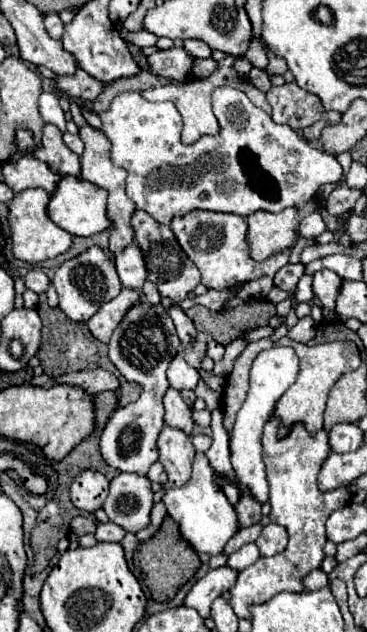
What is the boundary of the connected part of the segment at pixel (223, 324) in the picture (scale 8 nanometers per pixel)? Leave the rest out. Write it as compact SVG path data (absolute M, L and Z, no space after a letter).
M268 299L248 301L234 309L216 313L202 305L194 305L186 311L200 333L210 335L220 345L230 345L234 339L244 337L248 331L266 327L268 319L276 315L274 305Z

